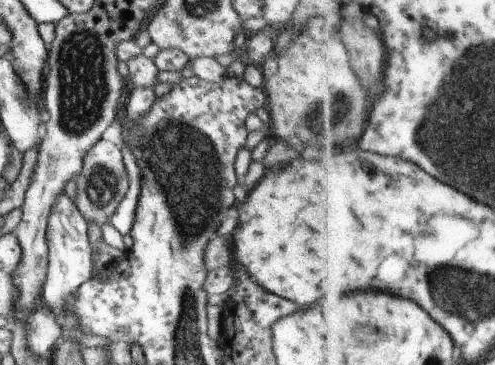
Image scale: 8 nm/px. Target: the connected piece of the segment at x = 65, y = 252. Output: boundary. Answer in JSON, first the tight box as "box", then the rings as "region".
{"box":[39,191,92,318],"region":[[[61,191],[51,205],[45,227],[45,240],[48,248],[46,279],[44,280],[39,303],[50,308],[55,318],[59,318],[67,306],[67,298],[77,287],[90,278],[92,271],[92,248],[87,238],[88,224],[77,210],[74,202]]]}

